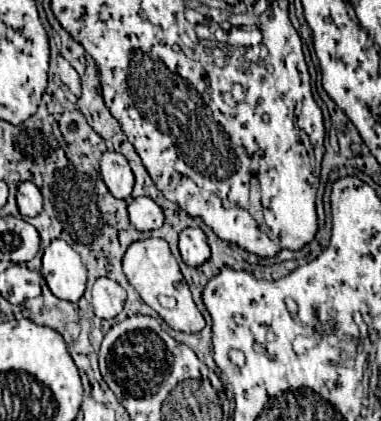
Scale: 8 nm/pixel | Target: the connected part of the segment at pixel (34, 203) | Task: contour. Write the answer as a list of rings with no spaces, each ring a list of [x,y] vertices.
[[[25,180],[19,184],[17,206],[23,216],[37,216],[43,210],[43,196],[33,182]]]

